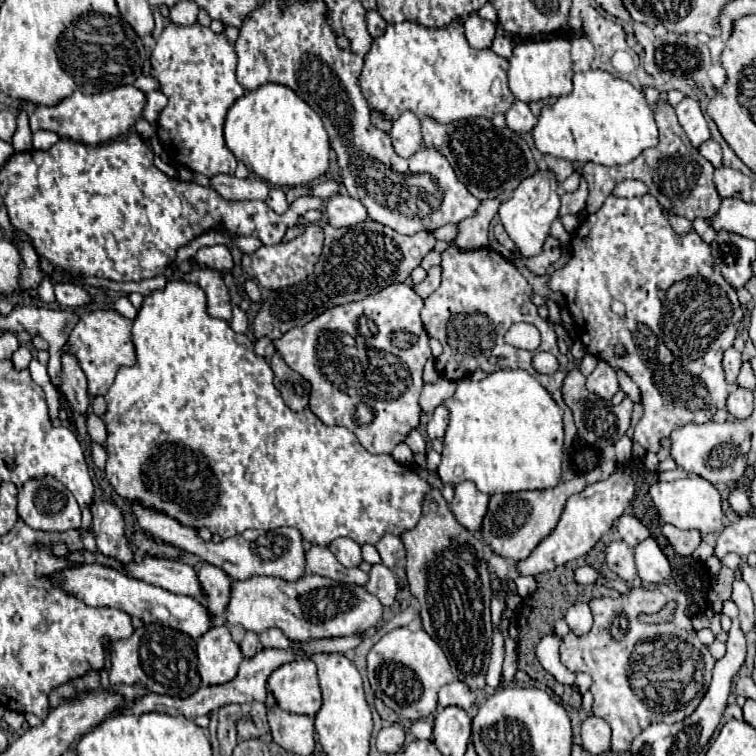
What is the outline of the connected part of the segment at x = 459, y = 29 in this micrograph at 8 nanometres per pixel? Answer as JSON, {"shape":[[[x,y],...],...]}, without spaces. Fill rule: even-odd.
{"shape":[[[453,21],[445,29],[427,29],[415,23],[387,25],[383,37],[373,39],[369,53],[365,55],[365,65],[361,71],[361,89],[373,111],[383,111],[387,119],[397,119],[403,111],[413,111],[419,119],[433,117],[435,121],[451,123],[457,119],[485,117],[491,119],[497,113],[505,113],[515,97],[507,87],[507,67],[509,61],[495,55],[491,49],[473,49],[465,41],[463,25]]]}

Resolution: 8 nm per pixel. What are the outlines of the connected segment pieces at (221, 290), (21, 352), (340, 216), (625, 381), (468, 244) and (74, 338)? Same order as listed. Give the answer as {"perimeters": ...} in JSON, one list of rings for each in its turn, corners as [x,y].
{"perimeters":[[[[195,269],[187,275],[183,275],[183,281],[197,283],[205,291],[205,295],[207,295],[207,313],[211,317],[231,321],[229,293],[227,293],[227,287],[225,287],[219,273],[209,271],[209,269]]],[[[21,345],[15,353],[13,353],[13,357],[11,357],[11,361],[13,361],[13,365],[15,365],[15,369],[25,369],[27,365],[29,365],[29,361],[33,359],[33,355],[29,353],[29,349],[25,347],[25,345]]],[[[349,195],[329,197],[325,203],[325,215],[327,215],[327,223],[333,225],[335,229],[351,227],[351,225],[357,225],[367,219],[365,207]]],[[[617,369],[617,377],[619,377],[619,385],[621,385],[621,391],[631,397],[631,401],[639,401],[639,387],[627,377],[627,373],[623,369]]],[[[497,197],[495,199],[485,199],[485,201],[481,201],[481,205],[475,211],[473,217],[458,223],[458,233],[461,233],[461,237],[463,237],[465,249],[489,247],[489,237],[487,237],[489,223],[497,215],[499,205],[501,205],[501,199],[497,199]]],[[[93,311],[93,313],[83,313],[79,321],[75,323],[71,335],[69,335],[69,345],[75,357],[79,359],[81,369],[87,375],[89,383],[89,395],[105,395],[107,389],[111,387],[115,373],[121,367],[131,367],[135,365],[135,349],[131,341],[131,327],[133,321],[125,319],[117,311]]]]}

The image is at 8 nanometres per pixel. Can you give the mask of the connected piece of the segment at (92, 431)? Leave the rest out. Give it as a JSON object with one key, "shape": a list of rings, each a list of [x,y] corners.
{"shape":[[[95,413],[87,415],[87,433],[89,433],[91,441],[103,445],[103,441],[105,441],[105,425],[103,425],[101,417],[97,417]]]}

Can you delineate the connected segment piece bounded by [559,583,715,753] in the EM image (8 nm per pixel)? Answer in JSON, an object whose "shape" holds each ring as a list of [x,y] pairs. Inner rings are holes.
{"shape":[[[665,583],[657,587],[631,587],[629,593],[619,595],[617,599],[601,597],[593,599],[589,603],[593,613],[593,627],[585,635],[569,633],[563,637],[563,643],[559,647],[561,661],[565,667],[573,673],[589,673],[593,679],[591,693],[595,697],[593,703],[593,715],[603,717],[611,729],[613,729],[613,751],[627,751],[631,747],[633,737],[645,729],[651,723],[677,723],[683,721],[687,715],[691,715],[697,705],[701,703],[709,683],[711,683],[711,671],[715,665],[715,659],[711,657],[709,649],[697,639],[697,631],[691,625],[691,619],[685,615],[689,601],[685,591],[669,587]],[[667,601],[677,601],[677,611],[673,621],[661,623],[661,625],[645,625],[639,621],[641,613],[653,613],[659,611]]]}

